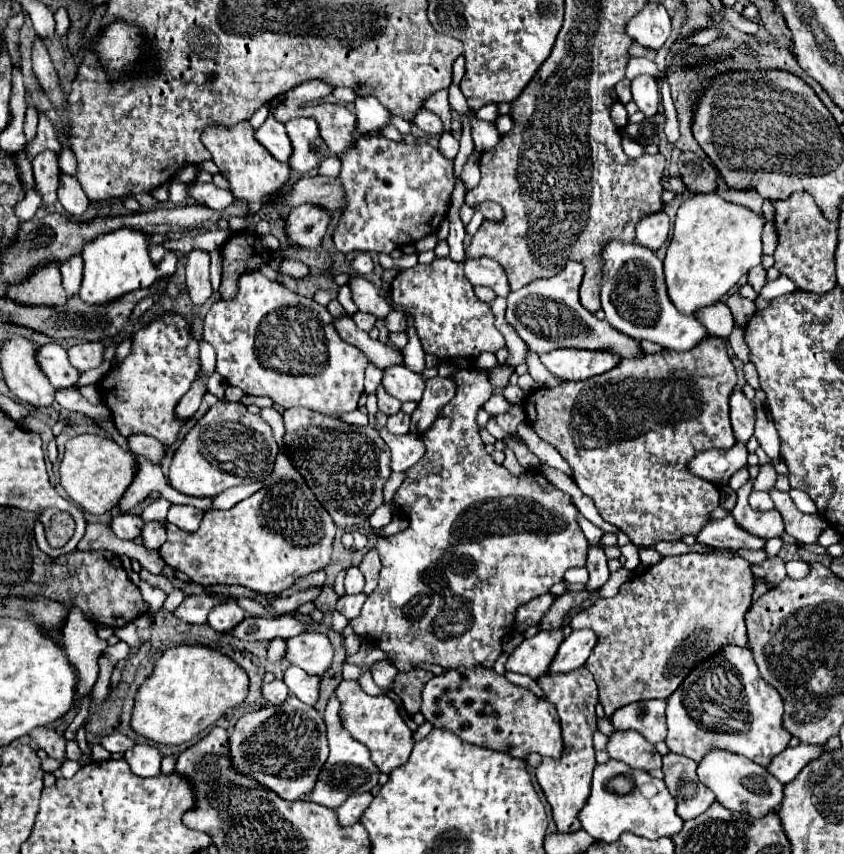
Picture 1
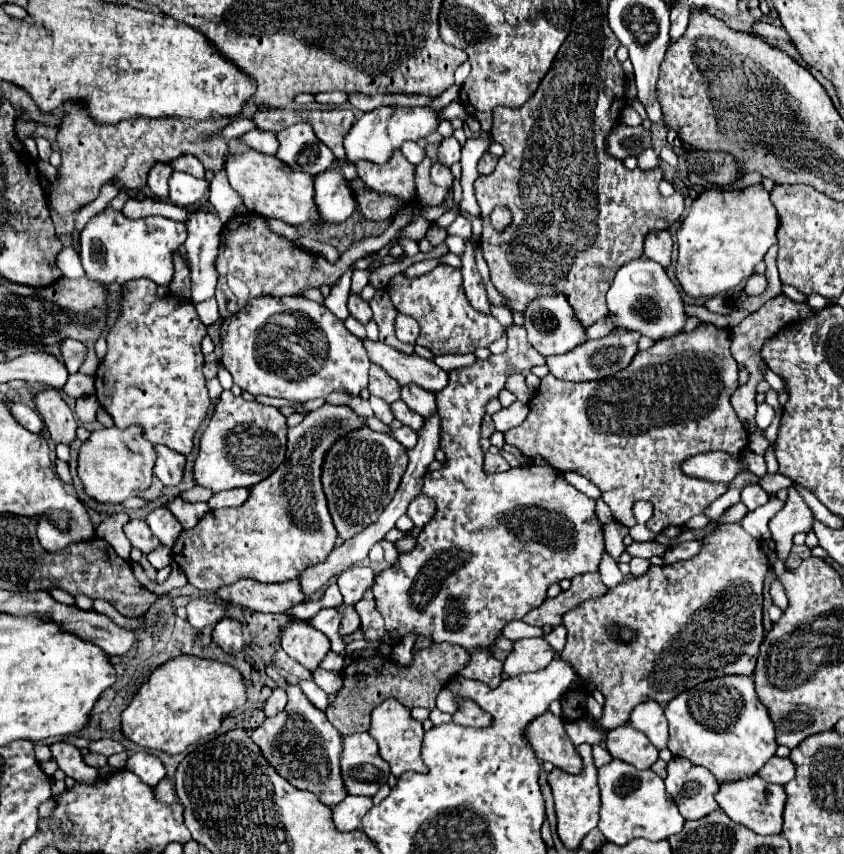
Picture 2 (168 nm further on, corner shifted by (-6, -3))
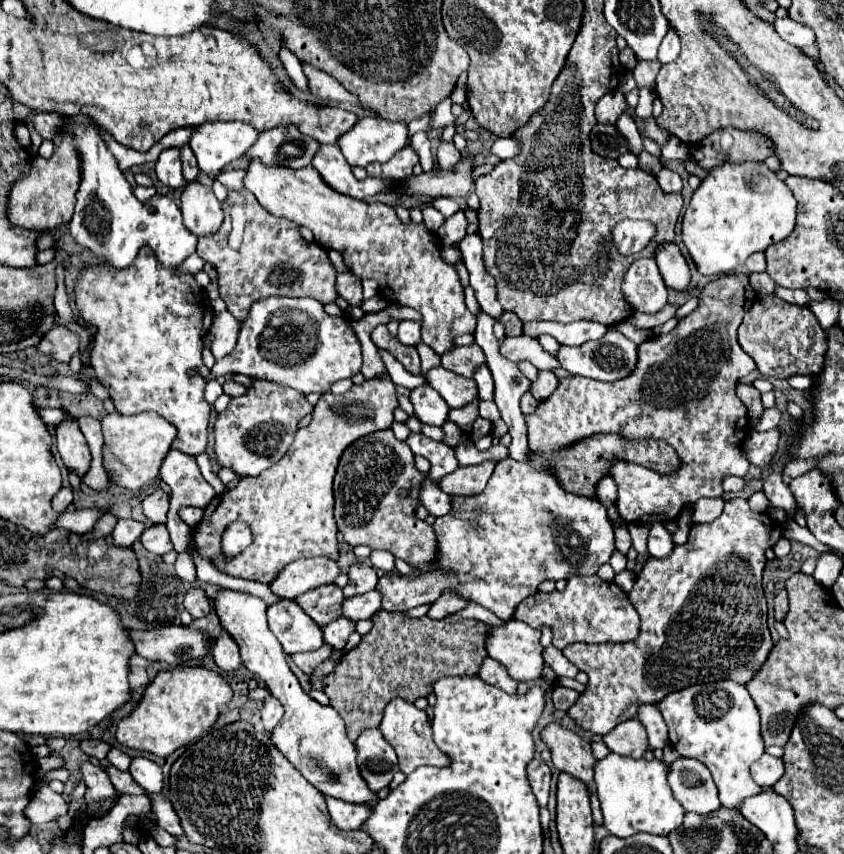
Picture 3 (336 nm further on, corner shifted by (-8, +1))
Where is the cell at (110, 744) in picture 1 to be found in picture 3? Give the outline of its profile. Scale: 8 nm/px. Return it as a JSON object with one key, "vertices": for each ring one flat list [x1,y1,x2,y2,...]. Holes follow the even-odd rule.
{"vertices":[[86,739,86,741,82,741,82,751,86,753,86,755,92,755,92,757,96,757,96,759,104,759,106,755,108,755,108,751,112,749,106,741,100,741,100,739]]}

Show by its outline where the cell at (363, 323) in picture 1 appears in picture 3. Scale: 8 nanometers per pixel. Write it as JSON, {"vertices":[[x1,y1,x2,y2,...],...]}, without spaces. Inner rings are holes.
{"vertices":[[340,273,336,277,336,291,340,297,344,297,350,305,362,305,364,295,362,295,362,281,356,275,350,273]]}

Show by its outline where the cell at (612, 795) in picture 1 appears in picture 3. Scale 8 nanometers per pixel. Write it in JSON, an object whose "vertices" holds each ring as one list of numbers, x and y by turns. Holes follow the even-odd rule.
{"vertices":[[610,753,594,767,596,773,596,795,602,803,604,827,614,837,630,837,638,831,652,835,668,835,678,829,684,819,682,805,672,797,666,781,666,763,652,759,632,759]]}

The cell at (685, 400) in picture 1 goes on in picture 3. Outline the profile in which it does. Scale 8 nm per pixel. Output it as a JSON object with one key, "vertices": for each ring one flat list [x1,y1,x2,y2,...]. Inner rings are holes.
{"vertices":[[742,273,710,281,702,289,700,305,694,313,680,319,678,327,668,335,654,335,638,347,636,369,626,379,604,383,576,375,562,377,556,391,548,399,540,401,534,413,526,415,528,449,532,453,542,453,548,459,554,459,564,447,574,447,574,443,582,439,606,433,622,435,630,441,662,439,672,445,680,457,680,467,670,475,662,475,654,469,646,469,622,459,612,463,608,475,618,485,616,507,628,523,664,523,676,519,684,507,694,505,700,497,720,497,724,493,724,479,732,475,744,477,750,467,742,449,744,439,750,433,750,419,746,405,734,393,738,379,756,369,754,361,740,349,736,341,736,329,752,305,746,297,748,287,748,277]]}

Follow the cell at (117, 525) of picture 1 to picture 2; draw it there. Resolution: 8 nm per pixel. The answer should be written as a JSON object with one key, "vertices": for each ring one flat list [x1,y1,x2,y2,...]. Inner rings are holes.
{"vertices":[[132,519,124,525,124,533,128,537,128,541,132,543,132,547,138,547,144,555,148,555,150,551,154,551,156,547,160,547,160,539,156,539,148,527,148,523,144,519]]}

